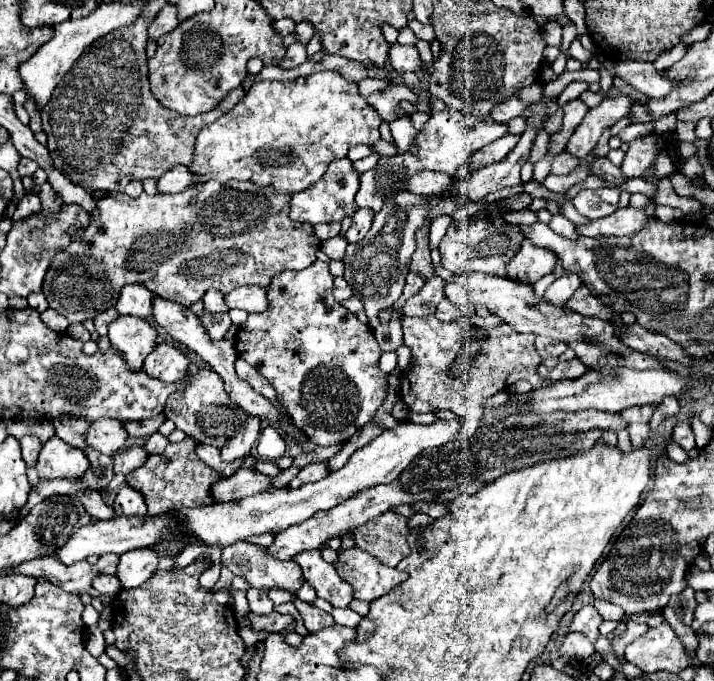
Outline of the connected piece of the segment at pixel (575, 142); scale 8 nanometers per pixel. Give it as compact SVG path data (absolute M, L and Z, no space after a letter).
M620 94L616 98L604 98L596 108L590 108L584 116L582 124L576 128L572 138L566 144L566 150L584 158L598 142L604 128L616 124L622 116L626 116L632 108L634 100L628 94Z

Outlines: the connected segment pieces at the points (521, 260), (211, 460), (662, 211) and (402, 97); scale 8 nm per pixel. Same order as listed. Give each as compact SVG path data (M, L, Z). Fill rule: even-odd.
M524 240L520 252L508 264L506 276L512 280L518 280L518 282L524 282L524 284L534 284L542 276L550 274L554 270L556 262L558 262L558 258L552 250L536 246L530 240Z
M196 442L196 454L198 454L198 458L204 460L210 468L220 470L224 476L234 474L234 472L240 468L240 464L242 464L242 462L230 462L230 464L222 462L222 460L220 460L220 450L218 450L216 446L206 446L206 444L202 444L202 442Z
M656 206L654 216L662 222L670 222L670 220L680 220L684 214L678 208L672 208L672 206Z
M394 84L390 90L376 92L376 94L368 96L368 104L374 106L376 112L380 114L380 118L386 122L392 122L394 118L406 114L404 110L398 108L402 102L418 102L414 90L410 90L404 84Z

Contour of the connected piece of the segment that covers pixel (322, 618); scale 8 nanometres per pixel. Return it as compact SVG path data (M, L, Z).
M296 594L292 596L292 602L294 602L296 610L300 612L300 616L302 616L302 620L304 620L304 624L306 624L308 632L318 632L318 630L328 628L328 626L332 626L332 624L334 624L334 618L332 618L328 612L324 612L324 610L320 610L320 608L316 608L314 604L308 604L308 602L298 600L298 596L296 596Z

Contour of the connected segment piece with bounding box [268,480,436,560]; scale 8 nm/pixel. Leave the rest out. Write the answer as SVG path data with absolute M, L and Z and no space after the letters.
M390 482L390 484L380 484L380 486L372 486L368 490L362 490L360 494L354 494L352 498L340 502L338 506L330 508L330 510L320 510L316 512L312 518L304 520L302 524L296 524L296 526L290 526L288 530L276 534L276 540L274 544L268 548L268 552L278 558L278 560L290 560L294 558L294 554L298 552L304 552L304 550L314 550L314 548L320 548L326 540L330 540L332 536L342 536L346 534L348 530L354 530L358 526L362 526L364 522L384 514L386 510L394 508L394 506L400 506L400 504L412 504L412 502L418 502L418 500L428 500L432 502L436 498L436 494L408 494L402 490L400 482Z

